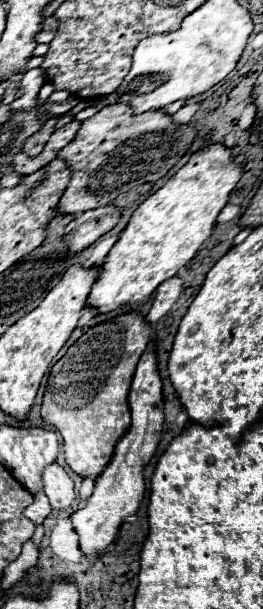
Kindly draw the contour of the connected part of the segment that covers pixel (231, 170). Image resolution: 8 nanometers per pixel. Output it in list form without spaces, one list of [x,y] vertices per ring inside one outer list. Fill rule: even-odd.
[[[219,143],[209,145],[207,149],[193,153],[185,167],[135,209],[119,241],[101,265],[87,307],[97,309],[97,313],[109,313],[121,305],[147,303],[163,281],[175,277],[177,271],[195,257],[203,241],[211,235],[217,215],[227,205],[229,195],[243,173],[241,165],[231,161],[231,149]]]

